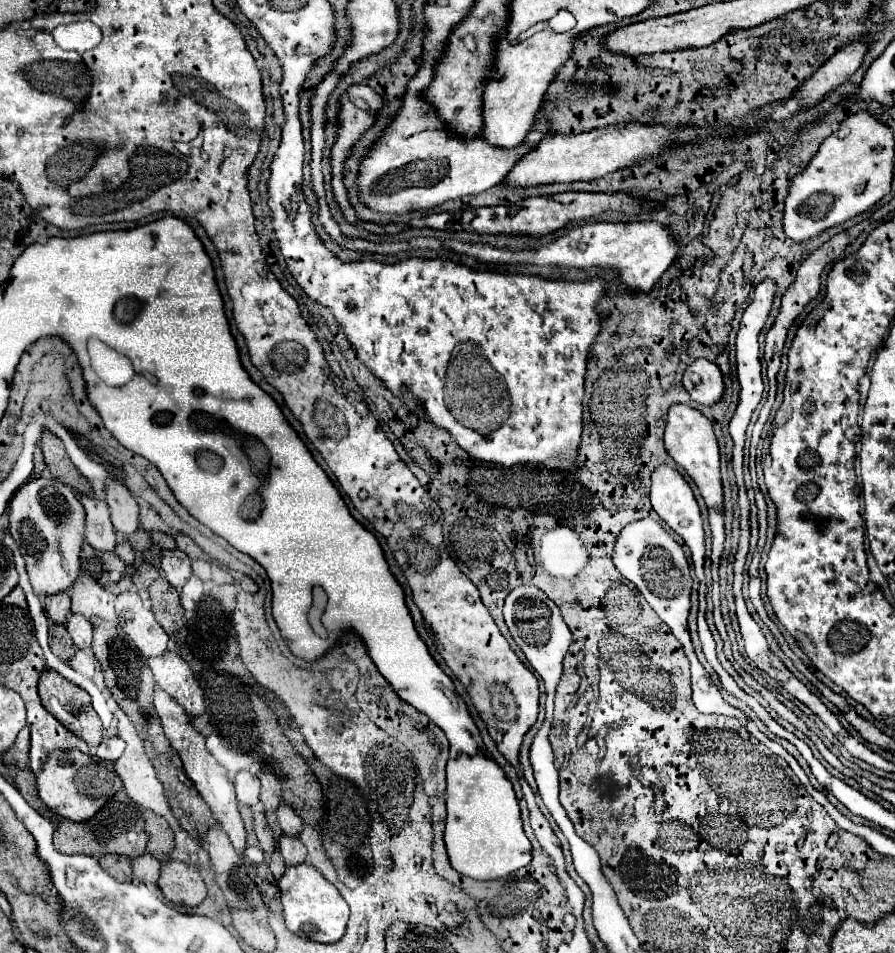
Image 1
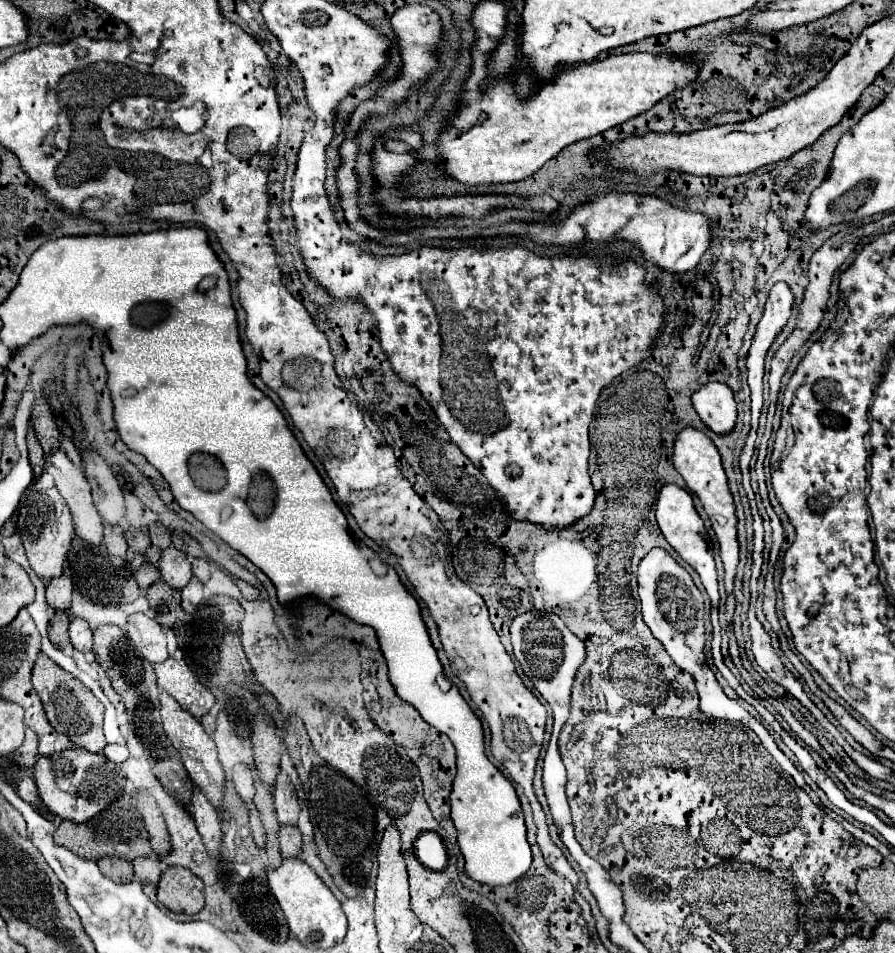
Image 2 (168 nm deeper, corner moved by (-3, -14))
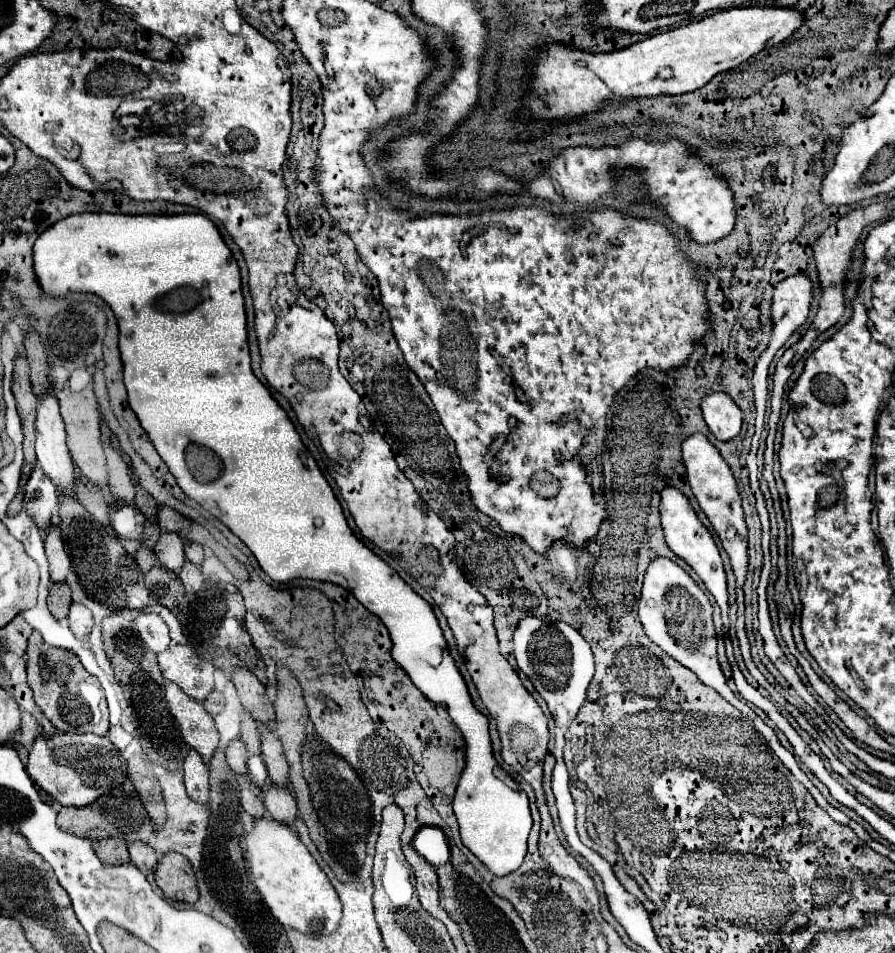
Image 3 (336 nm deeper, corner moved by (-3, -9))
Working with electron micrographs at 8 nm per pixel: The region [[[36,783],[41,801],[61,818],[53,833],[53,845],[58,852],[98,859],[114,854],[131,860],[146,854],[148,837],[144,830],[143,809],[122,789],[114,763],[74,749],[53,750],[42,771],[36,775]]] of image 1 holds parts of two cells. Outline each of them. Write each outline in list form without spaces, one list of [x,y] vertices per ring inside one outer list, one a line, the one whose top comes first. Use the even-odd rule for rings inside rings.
[[[74,749],[53,750],[42,771],[36,775],[36,783],[41,801],[58,817],[73,822],[89,821],[114,793],[122,789],[114,763],[105,762],[97,756],[86,756]]]
[[[119,789],[97,814],[87,822],[60,819],[53,833],[53,845],[67,855],[86,855],[95,858],[114,854],[134,860],[146,854],[148,837],[144,830],[144,813],[141,804],[133,802],[125,790]]]

